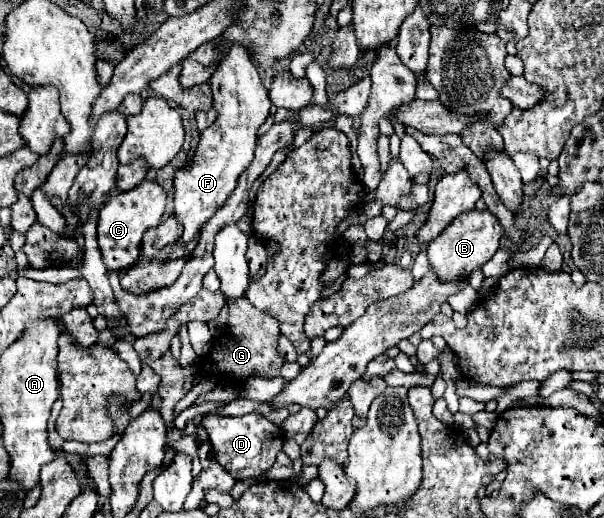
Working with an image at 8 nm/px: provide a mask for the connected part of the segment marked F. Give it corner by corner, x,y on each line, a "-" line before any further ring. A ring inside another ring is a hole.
218,37
220,61
216,73
210,77
210,89
214,97
214,109
218,113
216,121
200,133
192,165
188,169
180,167
174,177
174,215
180,219
184,233
178,237
170,257
182,257
184,245
194,241
202,225
224,205
230,193
236,189
240,173
250,165
256,147
256,129
264,123
270,111
270,97
266,87
262,87
256,65
250,61
248,51
242,45
230,43

